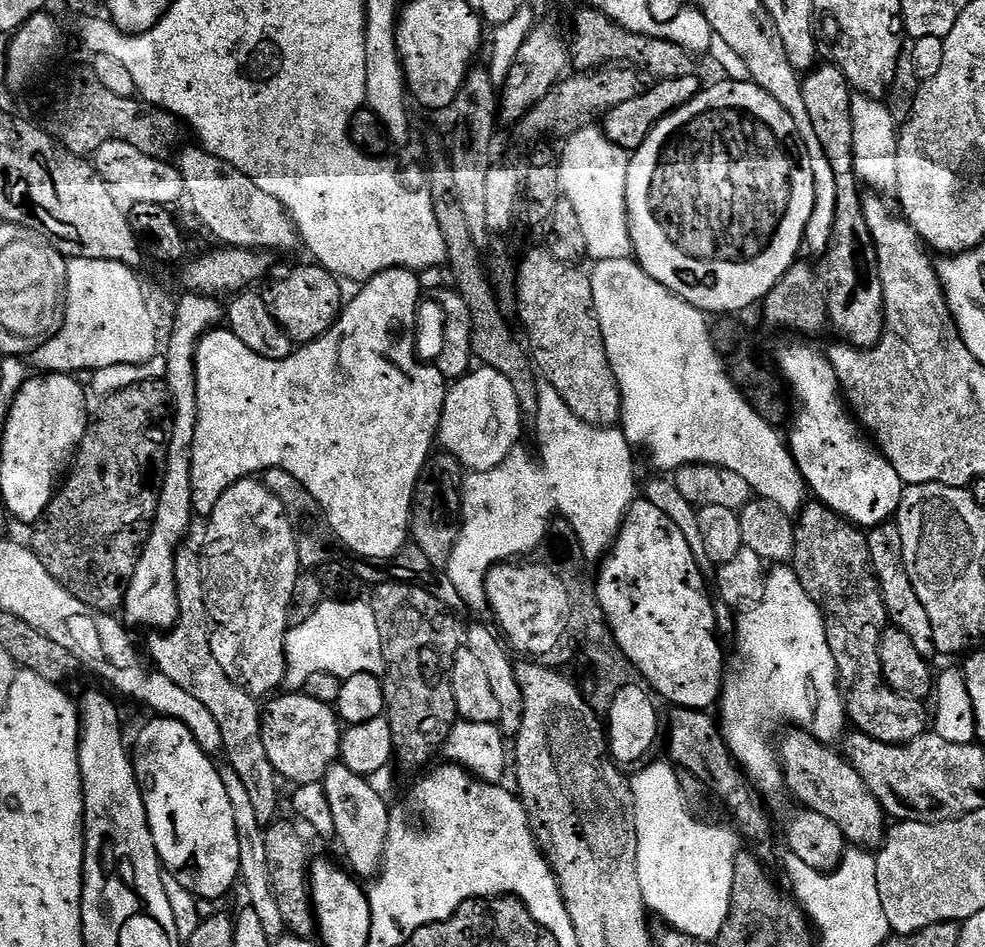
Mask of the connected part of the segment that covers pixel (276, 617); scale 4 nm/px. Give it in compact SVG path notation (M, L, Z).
M245 478L222 494L206 524L208 533L204 536L202 567L208 619L214 625L211 629L212 653L214 658L218 658L218 666L226 670L239 688L257 698L271 697L288 675L288 663L284 657L284 638L289 629L288 607L290 594L294 594L294 582L298 582L302 571L290 518L282 502L278 502L265 484L256 478Z

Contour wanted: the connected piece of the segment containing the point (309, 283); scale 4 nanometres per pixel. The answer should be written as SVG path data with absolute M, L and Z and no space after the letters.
M307 262L301 268L284 276L272 288L270 307L276 321L284 327L285 334L292 339L293 345L312 344L320 336L325 336L336 325L342 311L340 300L341 281L330 275L325 268L315 262Z

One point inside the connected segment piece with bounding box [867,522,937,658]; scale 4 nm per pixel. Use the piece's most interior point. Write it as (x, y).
(905, 613)

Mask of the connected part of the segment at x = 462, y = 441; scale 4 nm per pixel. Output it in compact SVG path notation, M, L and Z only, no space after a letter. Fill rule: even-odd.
M480 366L449 387L440 415L438 440L441 445L444 443L443 451L468 472L494 470L521 443L520 420L518 398L506 374Z

